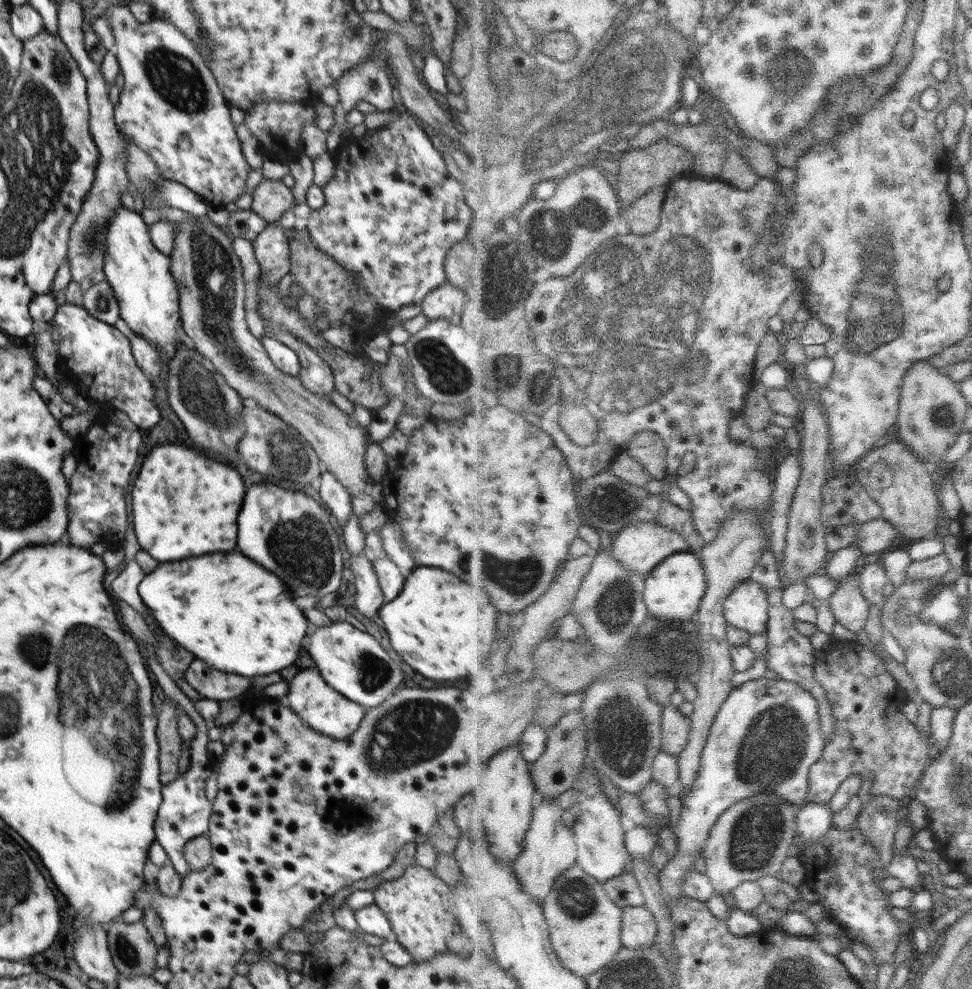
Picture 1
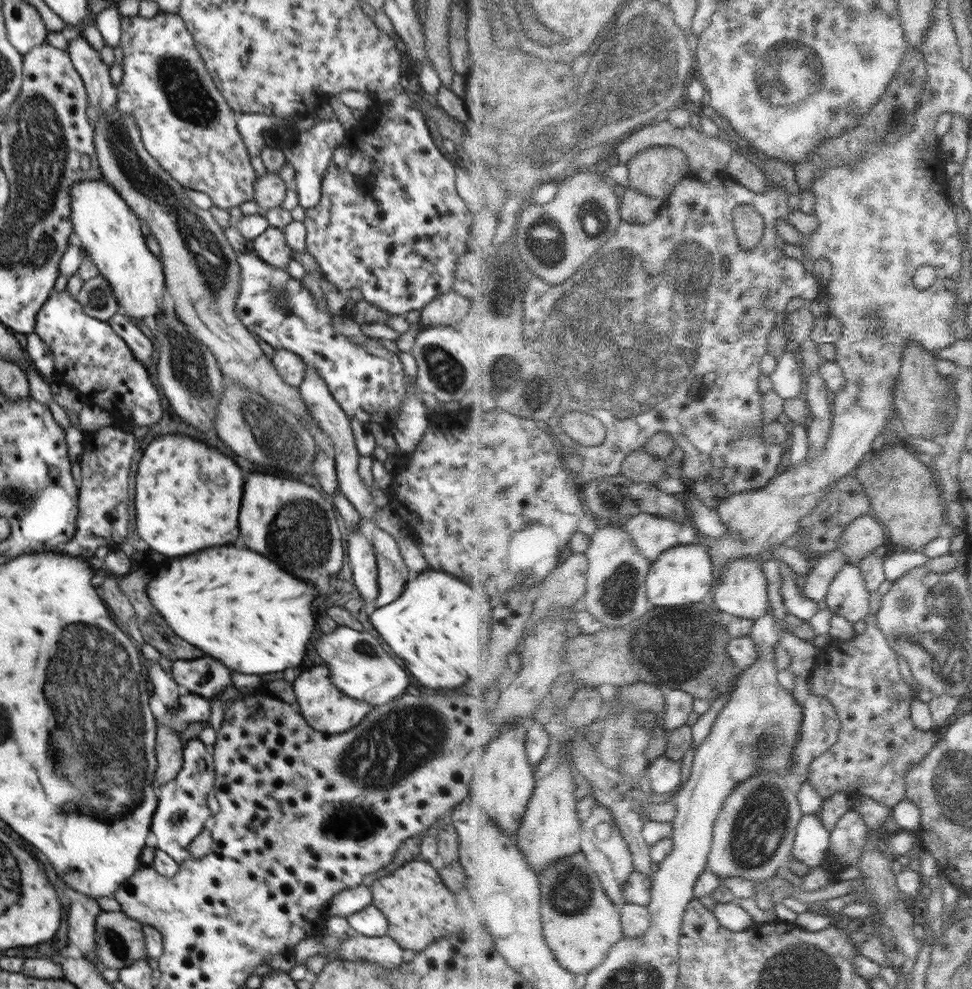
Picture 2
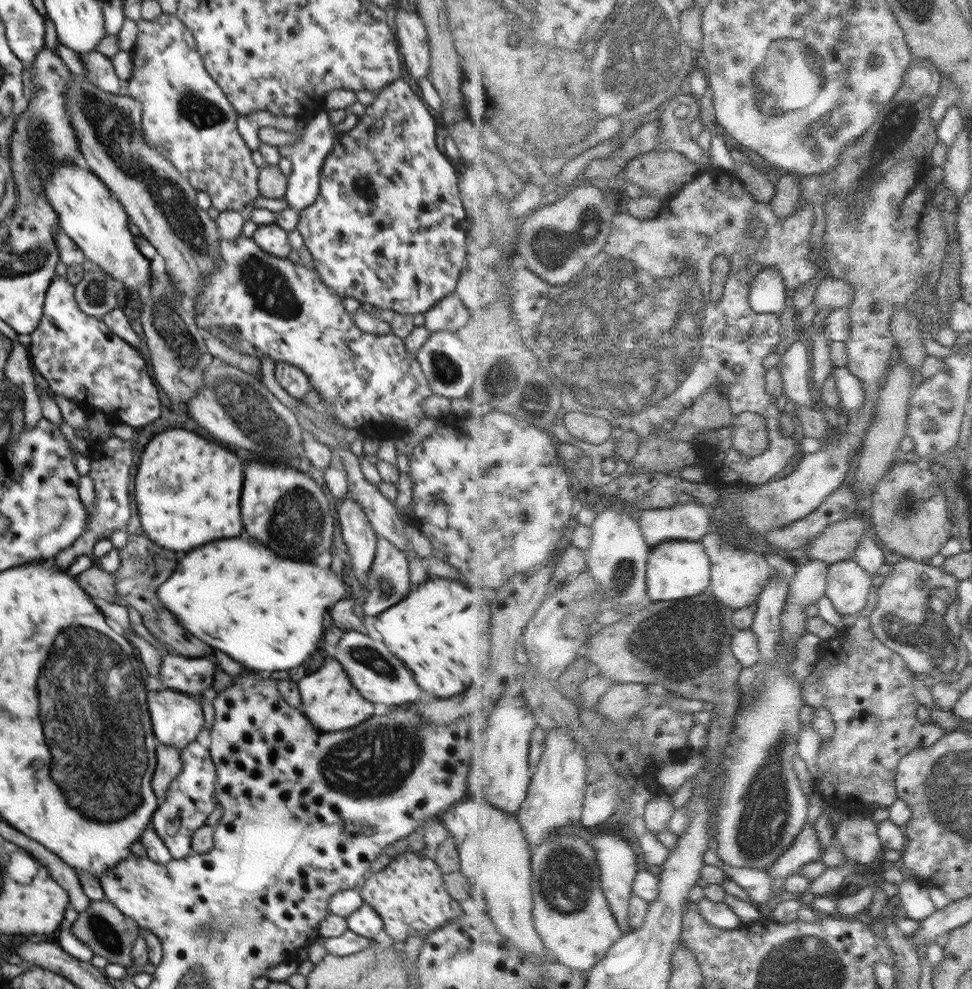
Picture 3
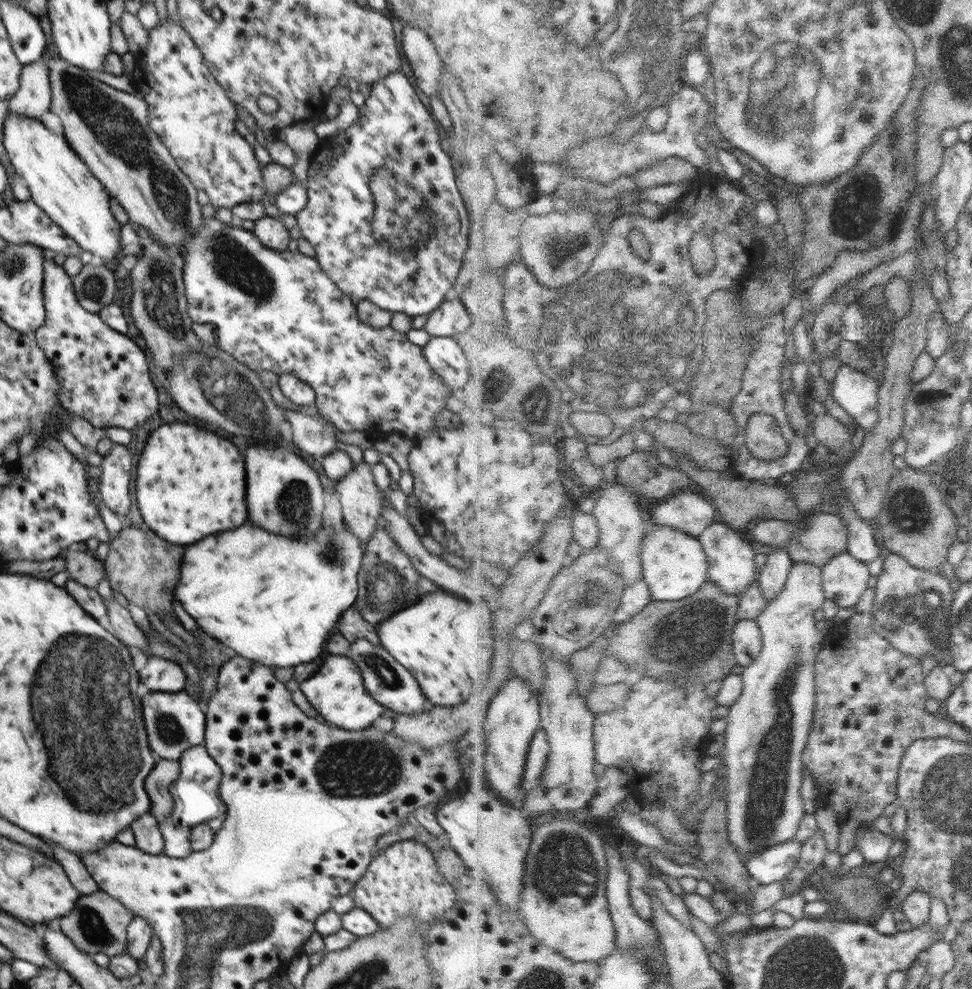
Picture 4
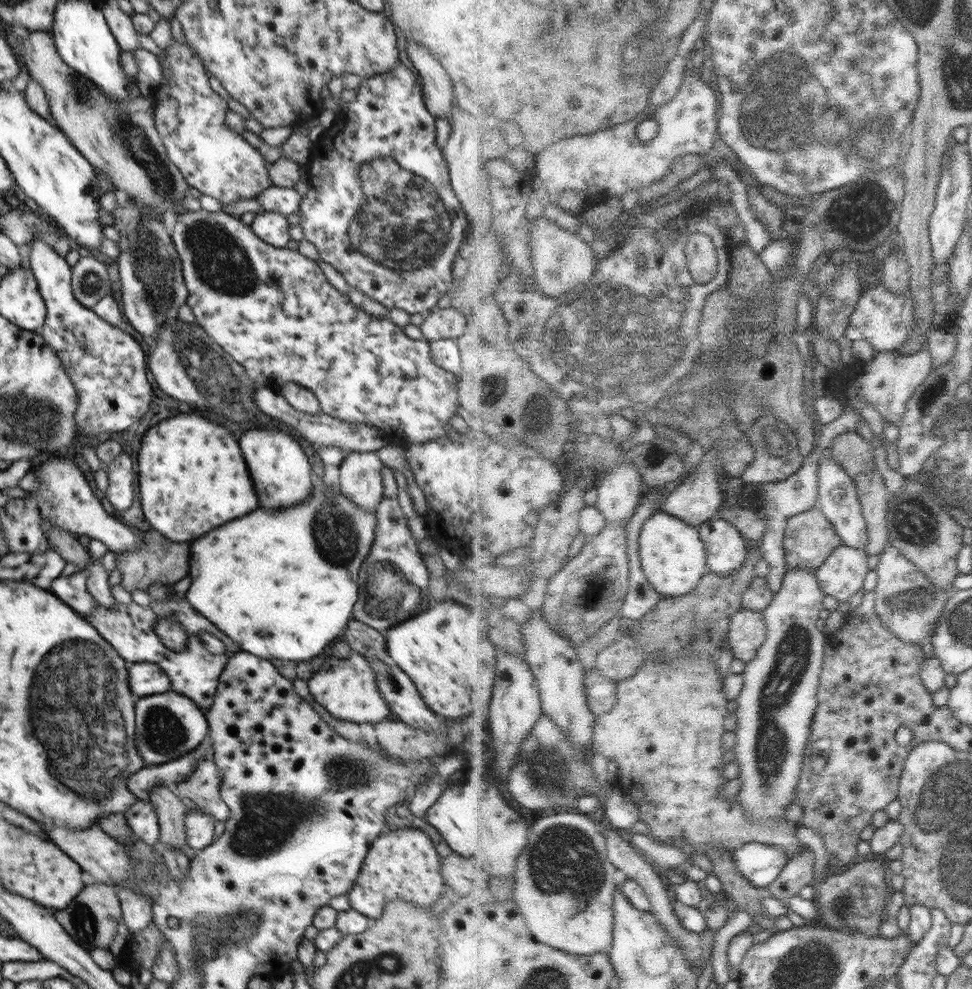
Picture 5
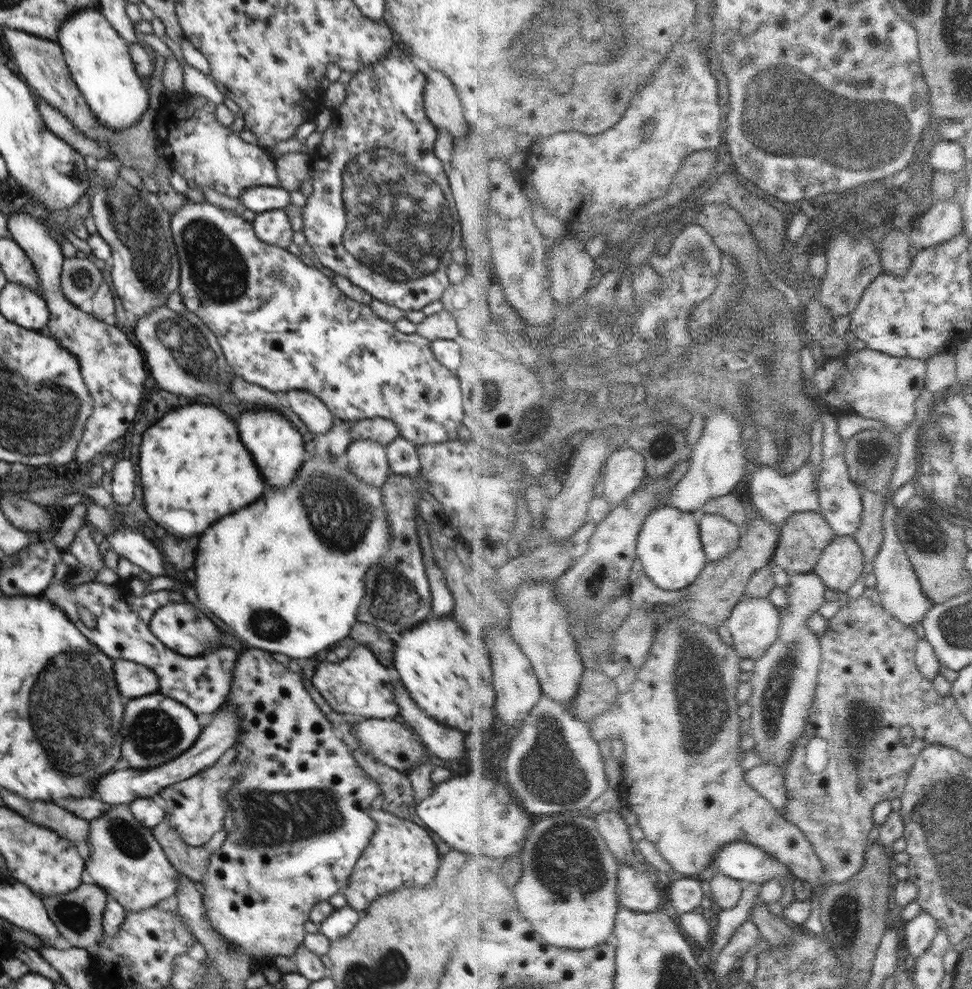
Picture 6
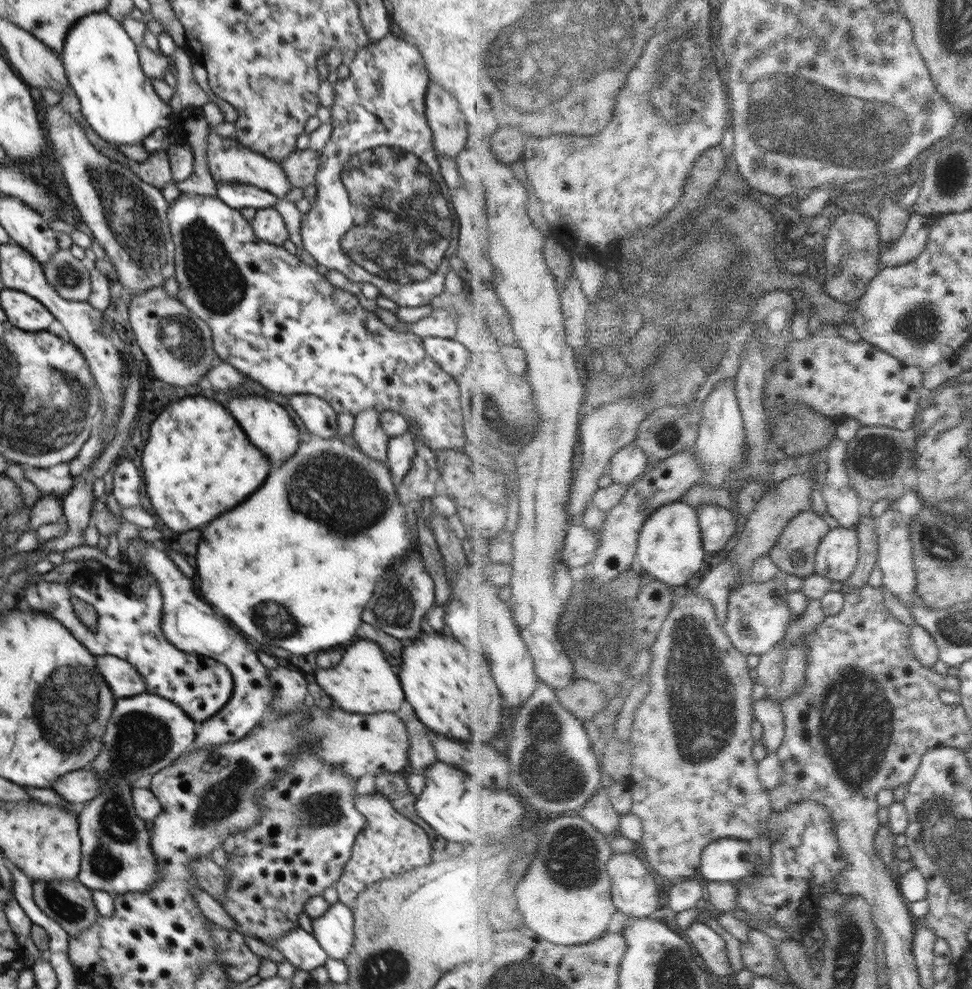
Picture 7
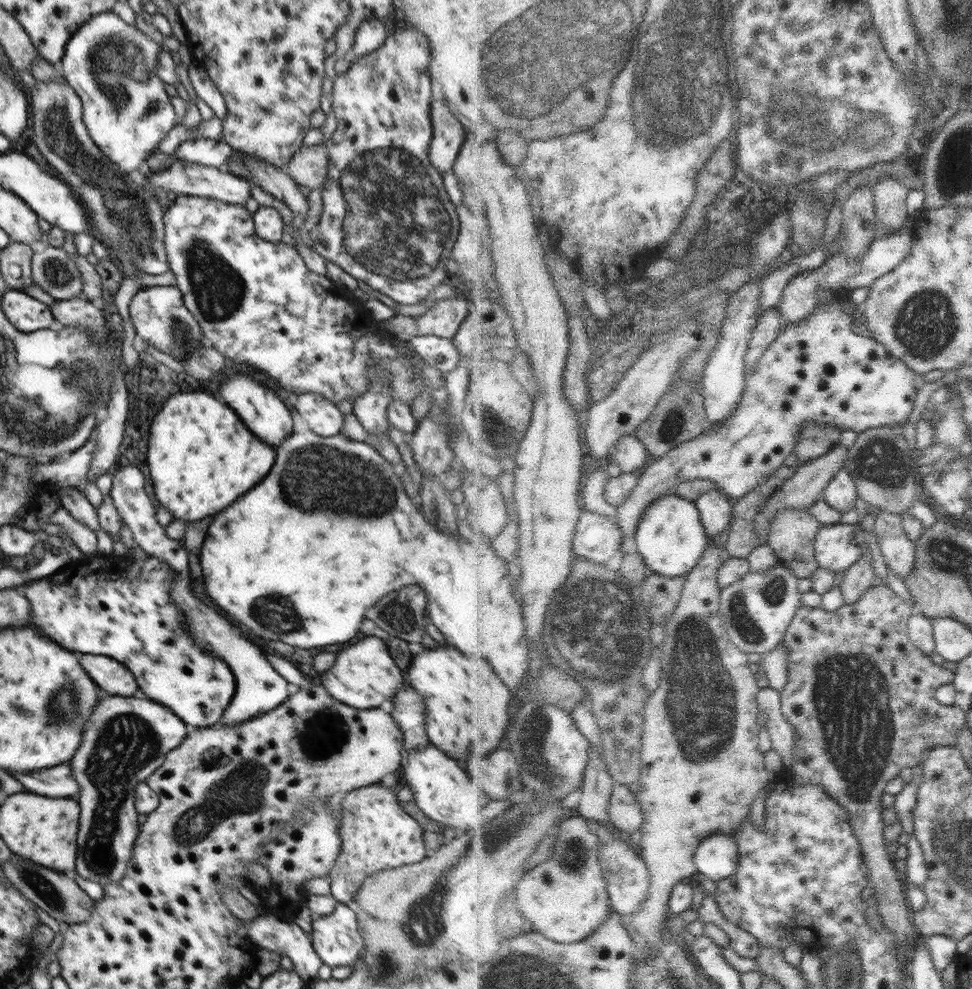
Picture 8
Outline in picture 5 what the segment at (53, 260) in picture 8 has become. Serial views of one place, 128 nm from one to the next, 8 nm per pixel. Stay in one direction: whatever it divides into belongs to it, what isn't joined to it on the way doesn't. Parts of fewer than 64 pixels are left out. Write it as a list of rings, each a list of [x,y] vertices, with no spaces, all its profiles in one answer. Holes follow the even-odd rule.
[[[91,256],[80,257],[71,270],[74,298],[85,307],[92,309],[100,299],[111,294],[109,271],[104,263]]]

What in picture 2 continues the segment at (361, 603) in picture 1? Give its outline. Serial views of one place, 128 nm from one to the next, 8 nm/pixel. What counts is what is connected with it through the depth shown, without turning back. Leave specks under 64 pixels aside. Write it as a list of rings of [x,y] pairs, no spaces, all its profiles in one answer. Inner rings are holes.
[[[360,529],[352,530],[350,536],[348,536],[348,558],[350,559],[350,566],[352,566],[354,584],[358,588],[363,600],[365,600],[366,604],[369,604],[370,607],[372,602],[374,602],[380,594],[380,592],[378,592],[377,560],[374,556],[372,542],[364,536],[364,532]]]

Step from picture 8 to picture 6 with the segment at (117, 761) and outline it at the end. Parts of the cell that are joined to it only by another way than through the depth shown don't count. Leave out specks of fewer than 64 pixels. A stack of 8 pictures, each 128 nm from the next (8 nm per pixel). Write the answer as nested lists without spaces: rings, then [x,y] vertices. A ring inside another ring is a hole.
[[[160,692],[134,698],[126,704],[120,724],[120,734],[124,738],[120,754],[122,760],[128,762],[124,768],[144,770],[162,766],[190,749],[200,737],[200,731],[202,726],[198,723],[197,714],[176,699]],[[109,805],[100,817],[89,820],[89,822],[88,859],[85,860],[85,867],[94,880],[93,884],[104,890],[108,897],[115,898],[125,911],[141,912],[176,894],[181,884],[178,871],[168,860],[151,829],[138,822],[138,819],[132,815],[130,807]]]

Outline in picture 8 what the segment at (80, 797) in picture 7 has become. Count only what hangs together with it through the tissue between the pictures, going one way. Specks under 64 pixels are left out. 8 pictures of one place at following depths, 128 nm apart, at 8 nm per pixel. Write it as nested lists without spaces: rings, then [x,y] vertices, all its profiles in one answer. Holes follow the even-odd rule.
[[[58,764],[52,768],[28,772],[28,774],[14,774],[14,778],[30,792],[40,796],[76,796],[80,786],[72,778],[72,770],[66,764]]]

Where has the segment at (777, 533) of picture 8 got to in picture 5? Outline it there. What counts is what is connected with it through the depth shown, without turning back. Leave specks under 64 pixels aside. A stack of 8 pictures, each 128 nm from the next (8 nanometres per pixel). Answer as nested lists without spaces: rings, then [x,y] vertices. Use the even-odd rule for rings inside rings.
[[[819,505],[789,520],[785,548],[788,564],[792,569],[806,568],[816,572],[844,544],[844,540],[838,535],[836,526],[828,520],[828,516],[824,514]]]

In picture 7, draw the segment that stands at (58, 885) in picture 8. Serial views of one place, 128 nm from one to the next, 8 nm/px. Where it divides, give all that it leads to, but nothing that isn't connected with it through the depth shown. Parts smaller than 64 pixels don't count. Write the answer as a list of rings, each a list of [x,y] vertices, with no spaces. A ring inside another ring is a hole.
[[[31,879],[35,904],[70,935],[86,931],[99,915],[91,890],[79,880],[45,882]]]

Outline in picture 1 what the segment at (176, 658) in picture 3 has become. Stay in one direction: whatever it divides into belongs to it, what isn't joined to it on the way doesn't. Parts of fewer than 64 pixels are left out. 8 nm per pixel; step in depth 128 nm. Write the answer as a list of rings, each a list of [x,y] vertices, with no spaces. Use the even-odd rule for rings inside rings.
[[[202,660],[191,662],[183,678],[202,697],[219,702],[240,694],[246,695],[252,686],[252,680],[248,677],[220,672],[212,666],[208,668]]]

